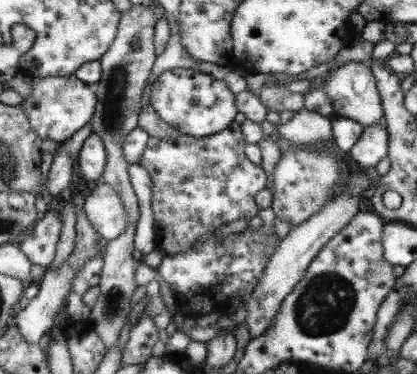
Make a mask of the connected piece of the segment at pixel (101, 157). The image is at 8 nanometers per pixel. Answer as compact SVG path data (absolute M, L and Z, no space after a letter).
M91 134L85 139L77 154L76 171L84 181L98 180L105 168L105 148L97 135Z

